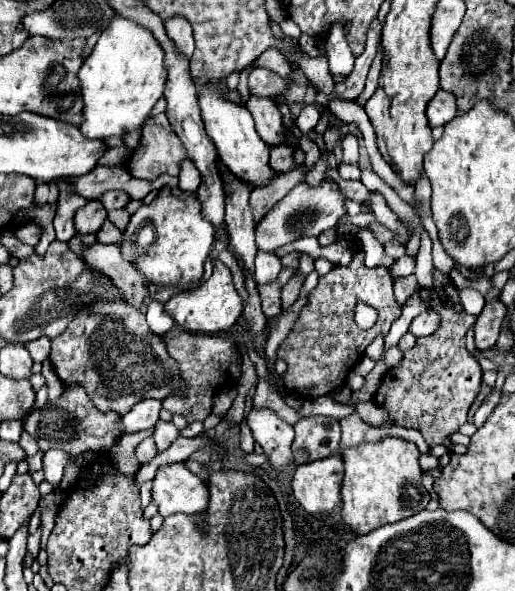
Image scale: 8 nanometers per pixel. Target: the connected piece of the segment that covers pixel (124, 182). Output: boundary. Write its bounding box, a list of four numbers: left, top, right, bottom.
[71,165,189,199]

